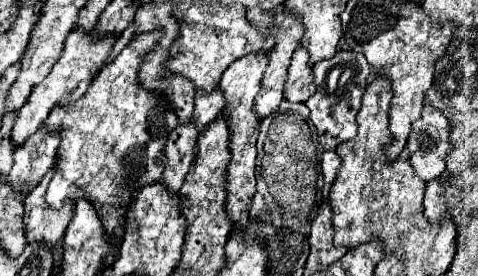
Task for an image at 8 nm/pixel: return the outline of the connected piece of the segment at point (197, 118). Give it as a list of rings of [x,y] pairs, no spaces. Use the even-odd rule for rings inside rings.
[[[213,89],[211,93],[197,93],[195,95],[195,109],[193,109],[193,123],[199,123],[199,133],[207,129],[207,125],[211,121],[215,121],[215,117],[223,111],[225,101],[223,101],[223,91]]]

